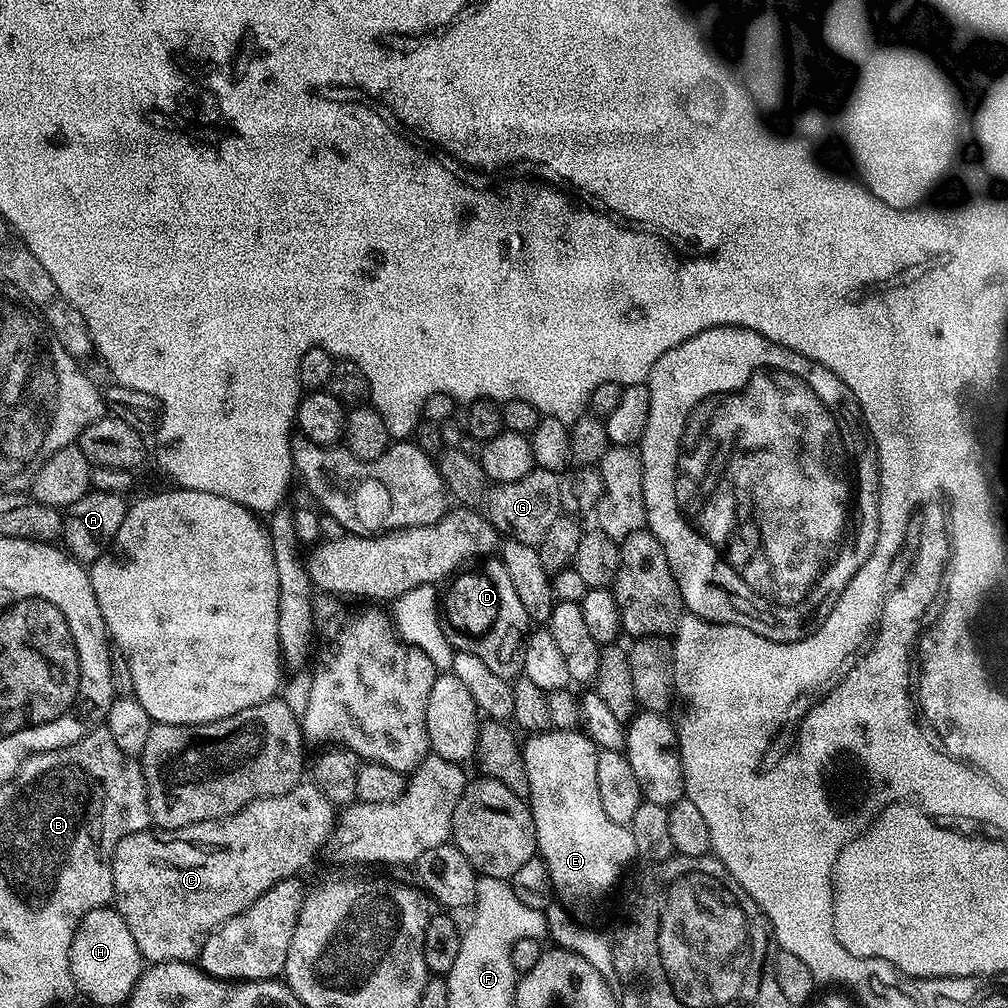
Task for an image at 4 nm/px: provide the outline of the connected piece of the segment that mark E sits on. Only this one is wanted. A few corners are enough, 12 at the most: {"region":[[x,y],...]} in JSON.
{"region":[[580,730],[524,740],[553,893],[588,912],[637,859]]}

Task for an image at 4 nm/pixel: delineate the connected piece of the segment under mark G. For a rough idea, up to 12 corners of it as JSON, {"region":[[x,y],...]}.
{"region":[[533,467],[489,487],[501,537],[539,546],[561,516],[560,476]]}

